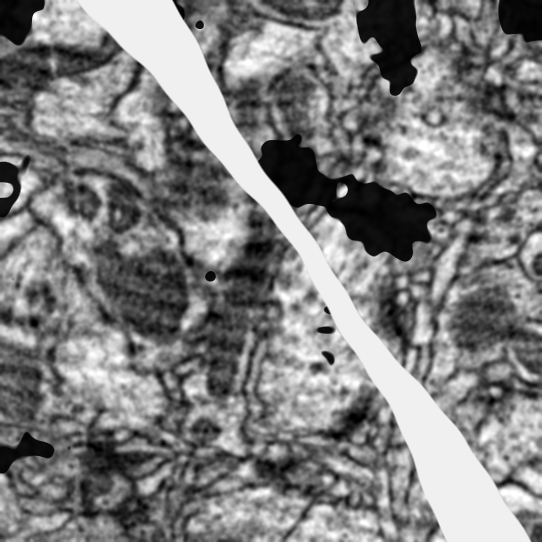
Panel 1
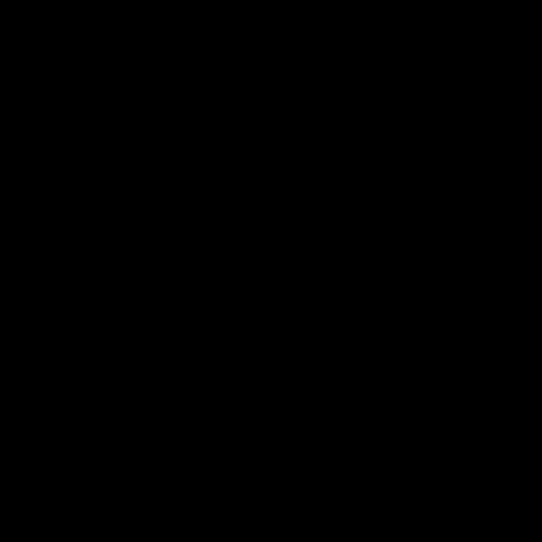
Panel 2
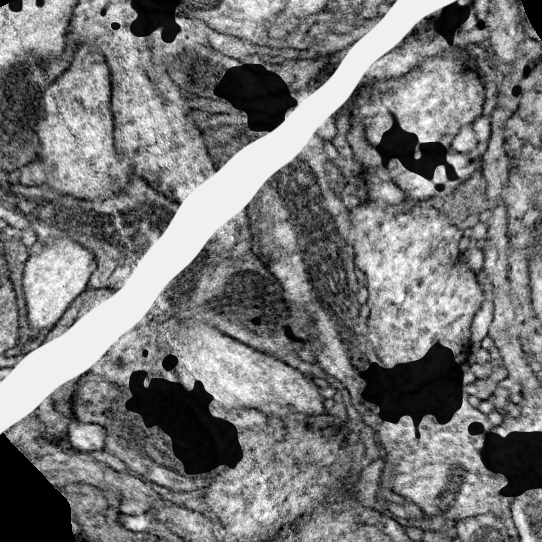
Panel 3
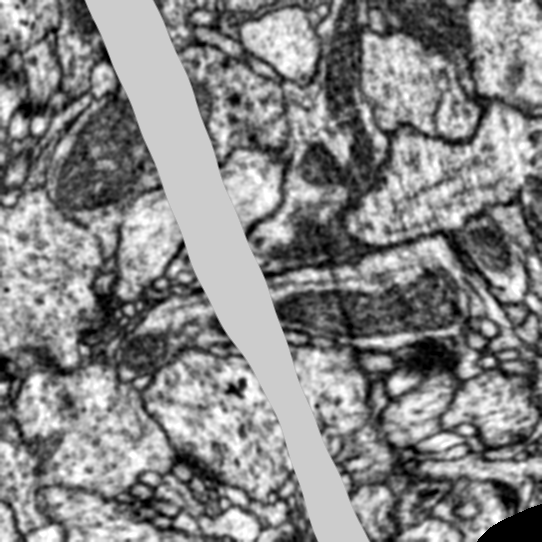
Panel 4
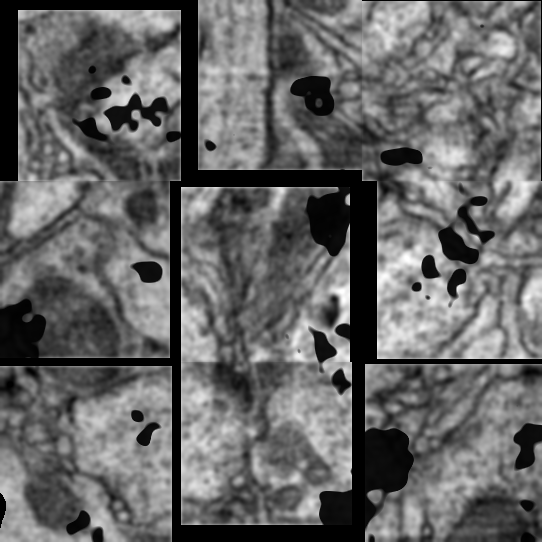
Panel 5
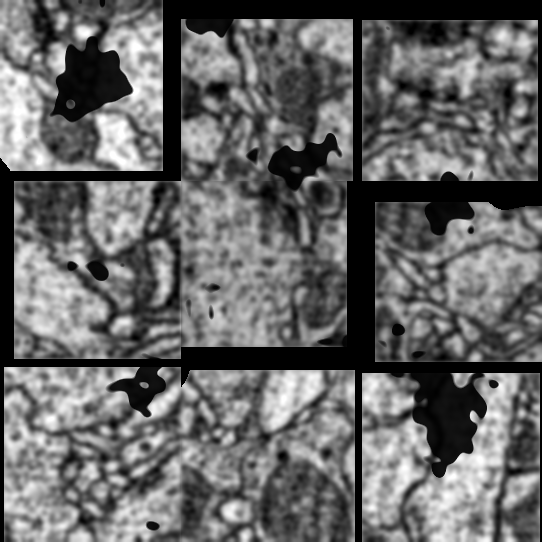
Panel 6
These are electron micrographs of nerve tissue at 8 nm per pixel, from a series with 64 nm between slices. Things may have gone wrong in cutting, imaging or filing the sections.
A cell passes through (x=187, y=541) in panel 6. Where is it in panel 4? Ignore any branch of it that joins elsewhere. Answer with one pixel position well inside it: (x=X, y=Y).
(x=41, y=64)

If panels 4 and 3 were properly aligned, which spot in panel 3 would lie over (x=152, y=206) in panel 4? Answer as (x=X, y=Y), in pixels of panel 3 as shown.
(x=192, y=372)

